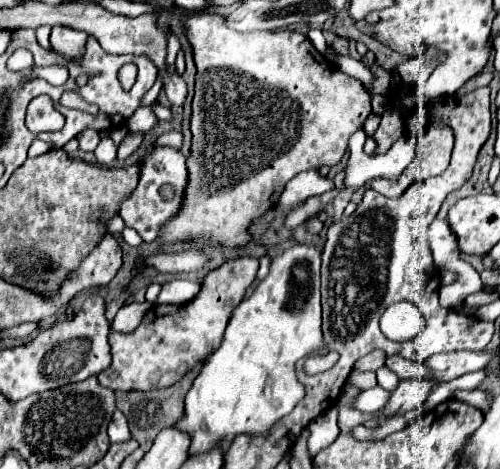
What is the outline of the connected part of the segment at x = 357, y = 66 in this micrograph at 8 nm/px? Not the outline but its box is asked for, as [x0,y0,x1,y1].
[330,55,373,89]

